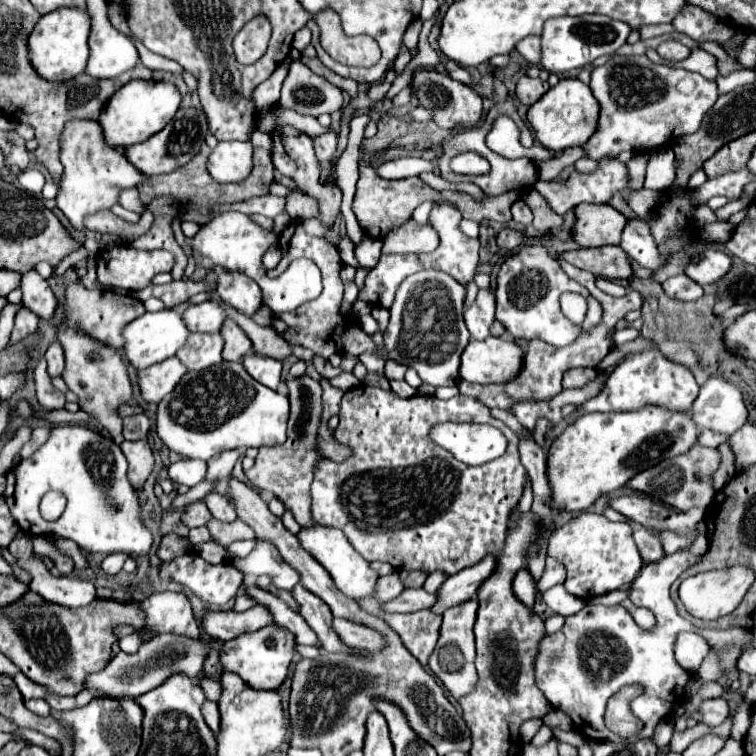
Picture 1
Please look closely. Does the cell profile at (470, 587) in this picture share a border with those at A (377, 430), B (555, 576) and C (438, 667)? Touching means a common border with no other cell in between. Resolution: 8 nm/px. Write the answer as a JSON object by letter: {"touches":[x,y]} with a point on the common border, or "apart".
{"A":{"touches":[472,565]},"B":"apart","C":{"touches":[458,605]}}

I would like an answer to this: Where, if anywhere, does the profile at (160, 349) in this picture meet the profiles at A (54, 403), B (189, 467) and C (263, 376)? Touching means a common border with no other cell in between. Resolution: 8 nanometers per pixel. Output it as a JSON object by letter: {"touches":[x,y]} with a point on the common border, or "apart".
{"A":"apart","B":"apart","C":"apart"}

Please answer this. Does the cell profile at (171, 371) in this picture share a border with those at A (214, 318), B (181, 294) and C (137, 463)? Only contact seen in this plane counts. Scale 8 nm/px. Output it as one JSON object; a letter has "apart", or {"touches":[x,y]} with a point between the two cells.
{"A":"apart","B":"apart","C":"apart"}

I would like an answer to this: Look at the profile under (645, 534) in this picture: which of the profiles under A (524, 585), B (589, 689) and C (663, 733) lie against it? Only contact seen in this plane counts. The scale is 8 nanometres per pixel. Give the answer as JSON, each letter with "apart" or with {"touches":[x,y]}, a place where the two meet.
{"A":"apart","B":{"touches":[655,561]},"C":"apart"}

